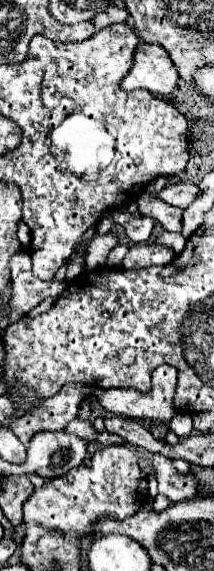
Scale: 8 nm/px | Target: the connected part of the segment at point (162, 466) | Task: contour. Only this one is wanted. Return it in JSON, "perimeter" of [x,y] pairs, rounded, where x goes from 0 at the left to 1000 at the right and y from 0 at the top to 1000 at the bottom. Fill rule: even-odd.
{"perimeter":[[[724,793],[715,797],[715,821],[734,828],[734,842],[743,842],[743,863],[771,867],[799,881],[836,881],[836,877],[893,877],[921,870],[921,842],[902,832],[827,832],[799,804]]]}

